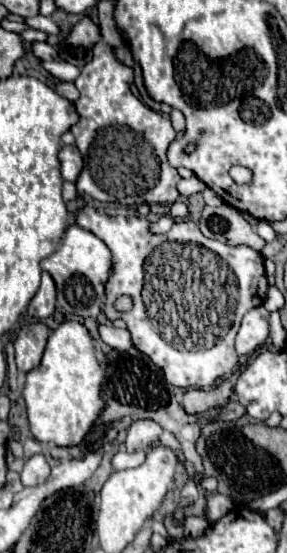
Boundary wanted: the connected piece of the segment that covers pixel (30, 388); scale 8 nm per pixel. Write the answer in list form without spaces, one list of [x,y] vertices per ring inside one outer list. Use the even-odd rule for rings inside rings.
[[[79,322],[59,324],[47,340],[41,364],[25,376],[23,398],[27,404],[31,434],[39,442],[53,442],[57,446],[79,444],[83,440],[83,432],[87,432],[85,424],[93,424],[103,410],[101,382],[103,370],[93,354],[93,342],[87,328]]]

